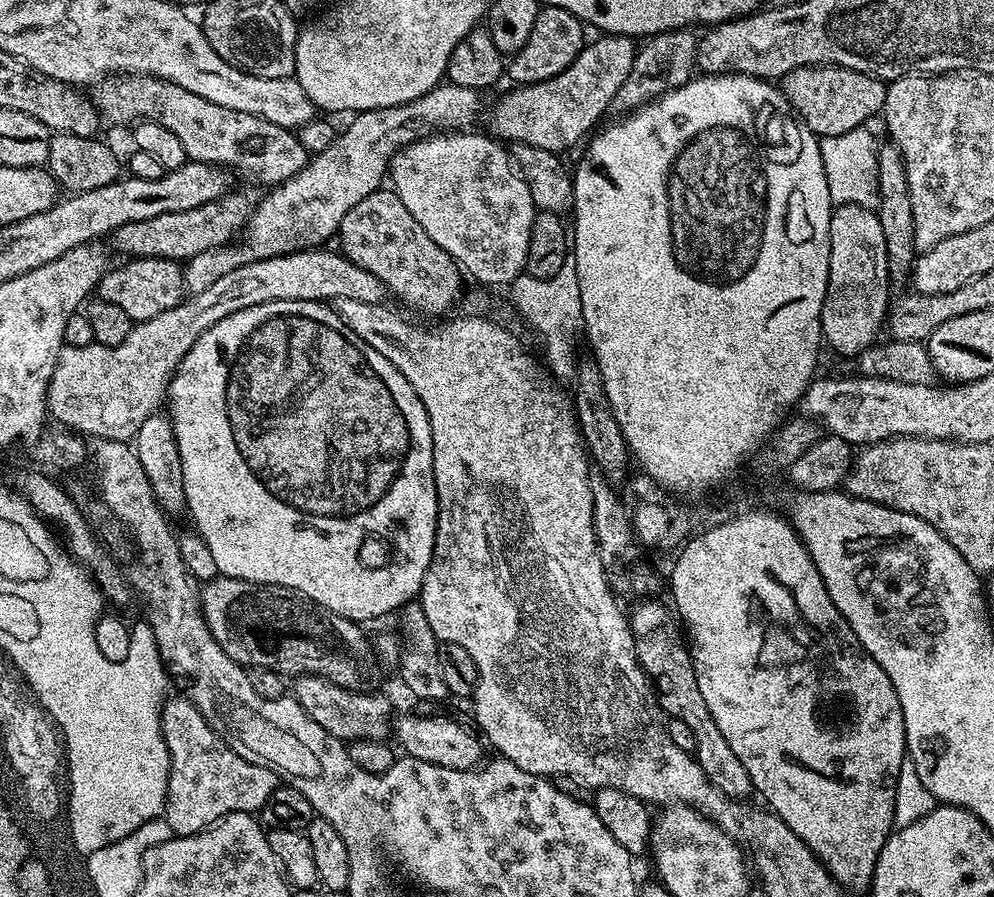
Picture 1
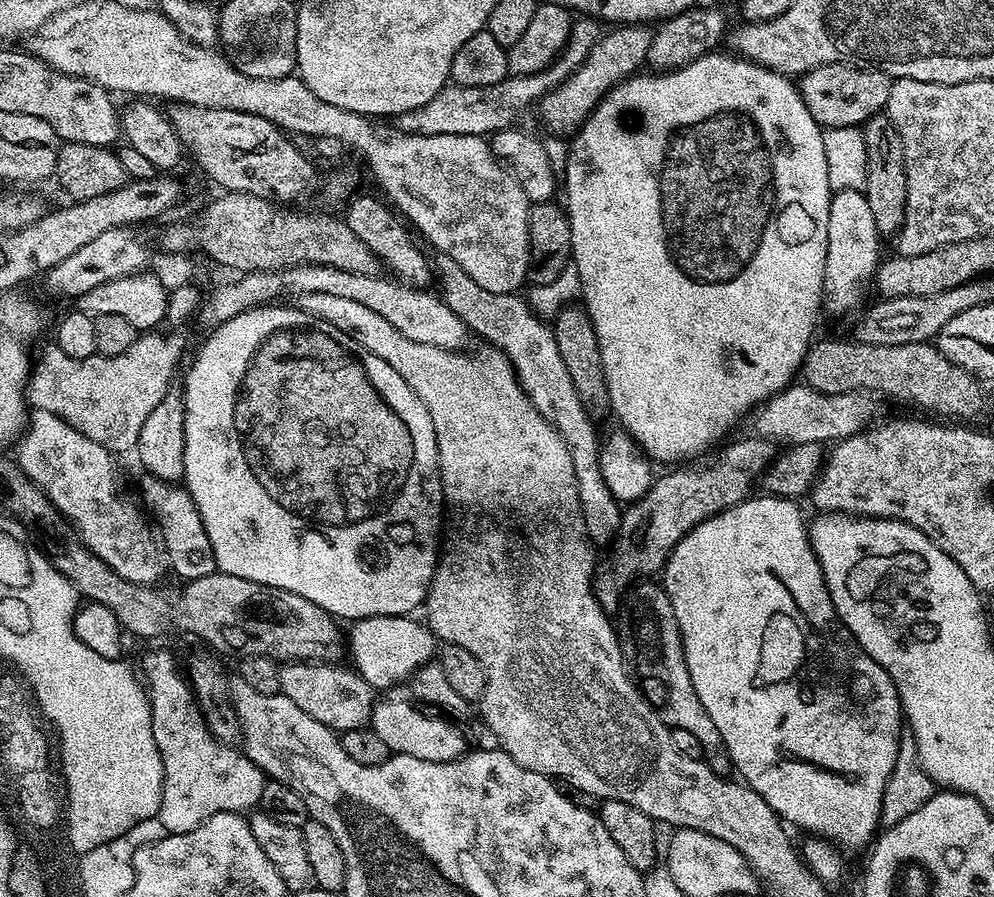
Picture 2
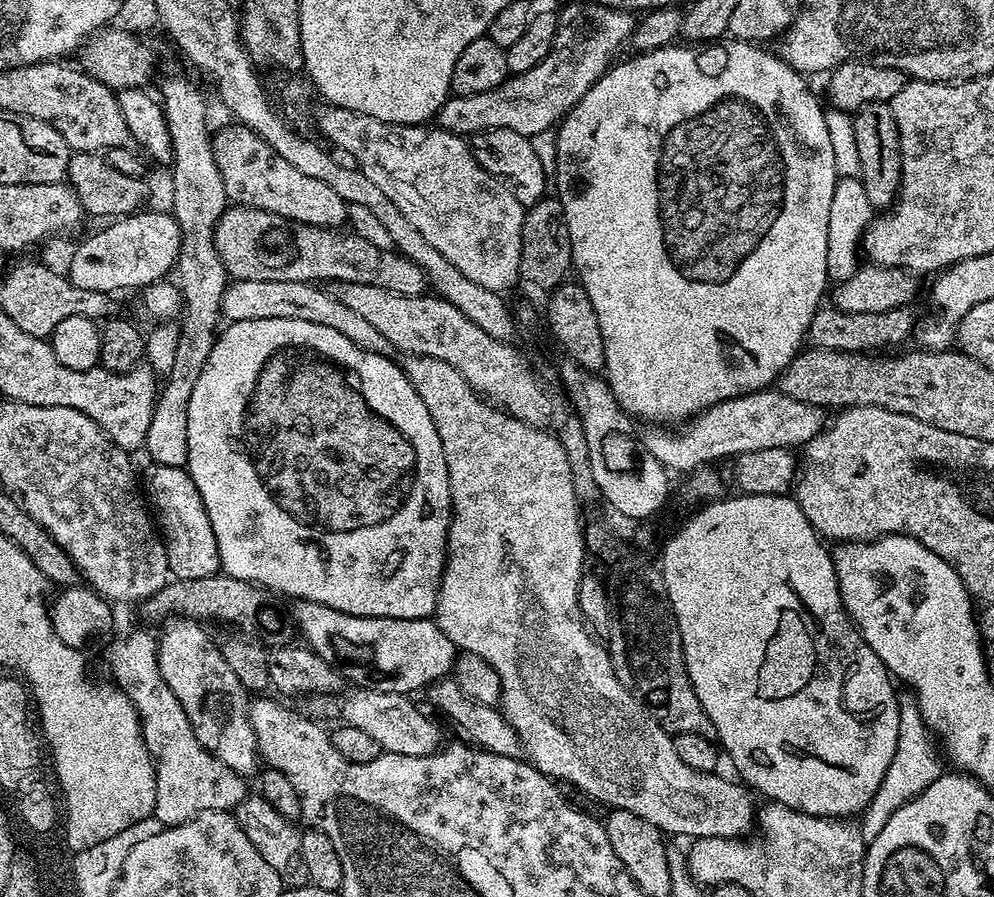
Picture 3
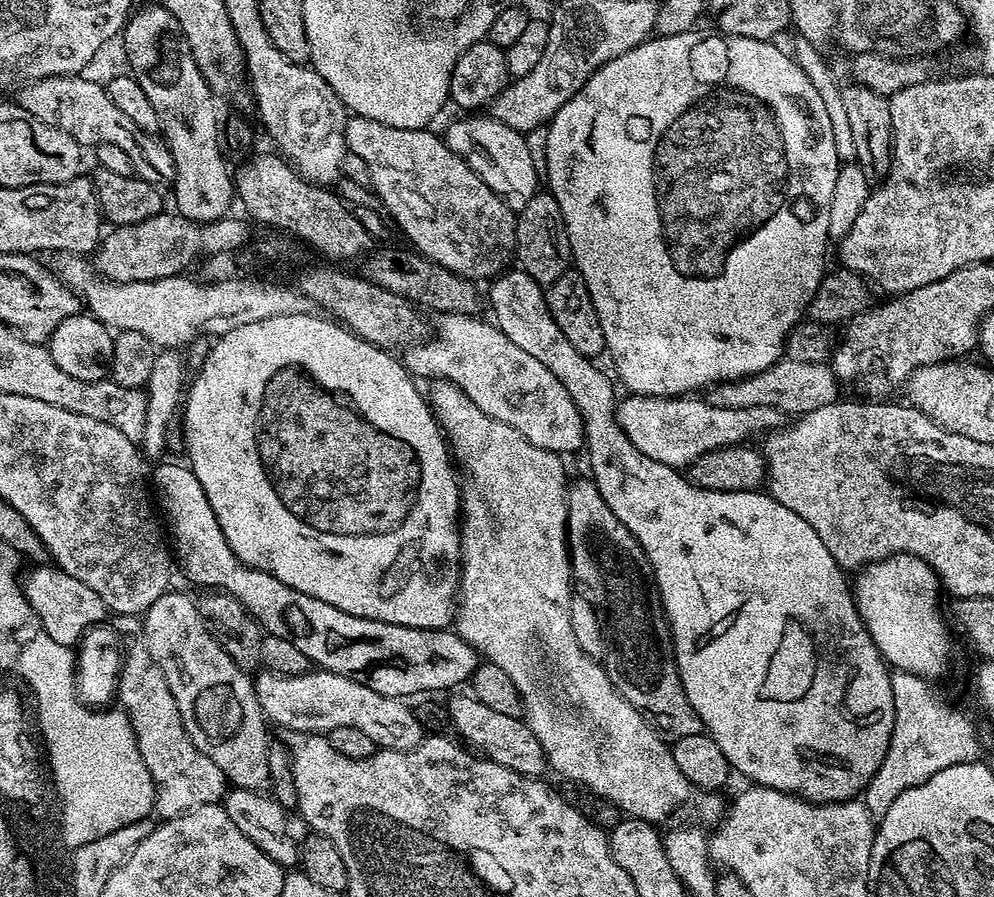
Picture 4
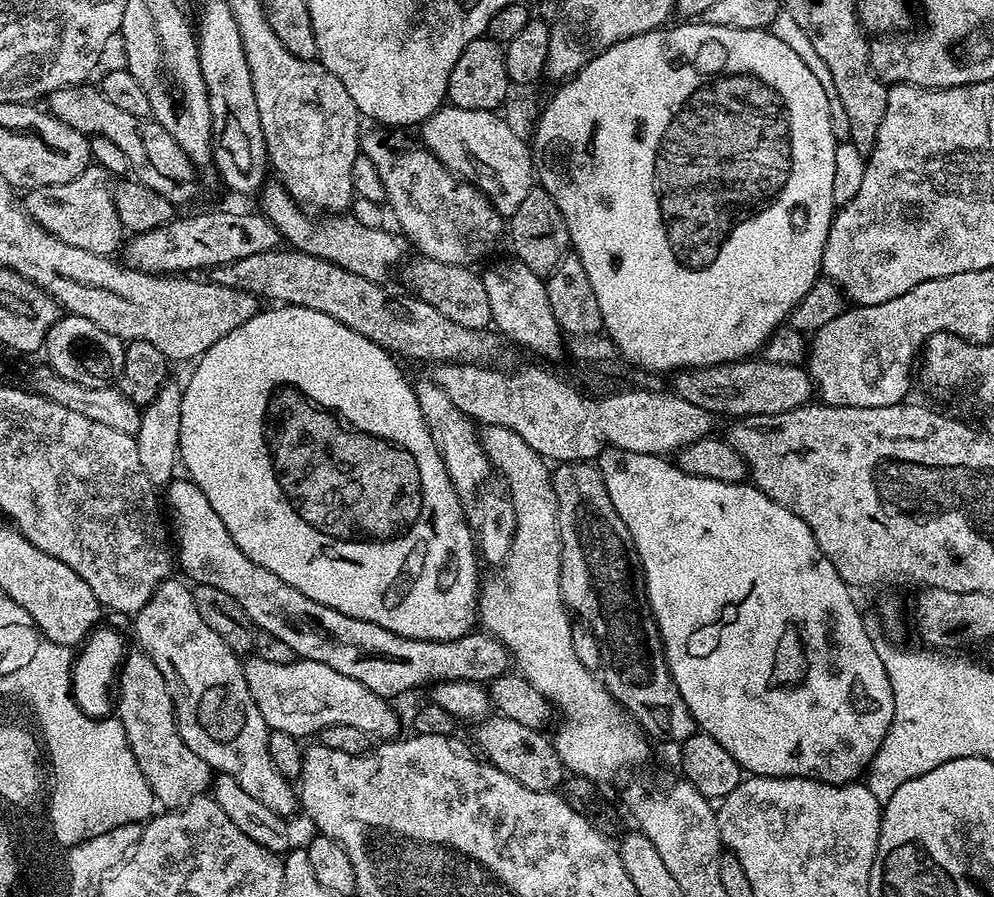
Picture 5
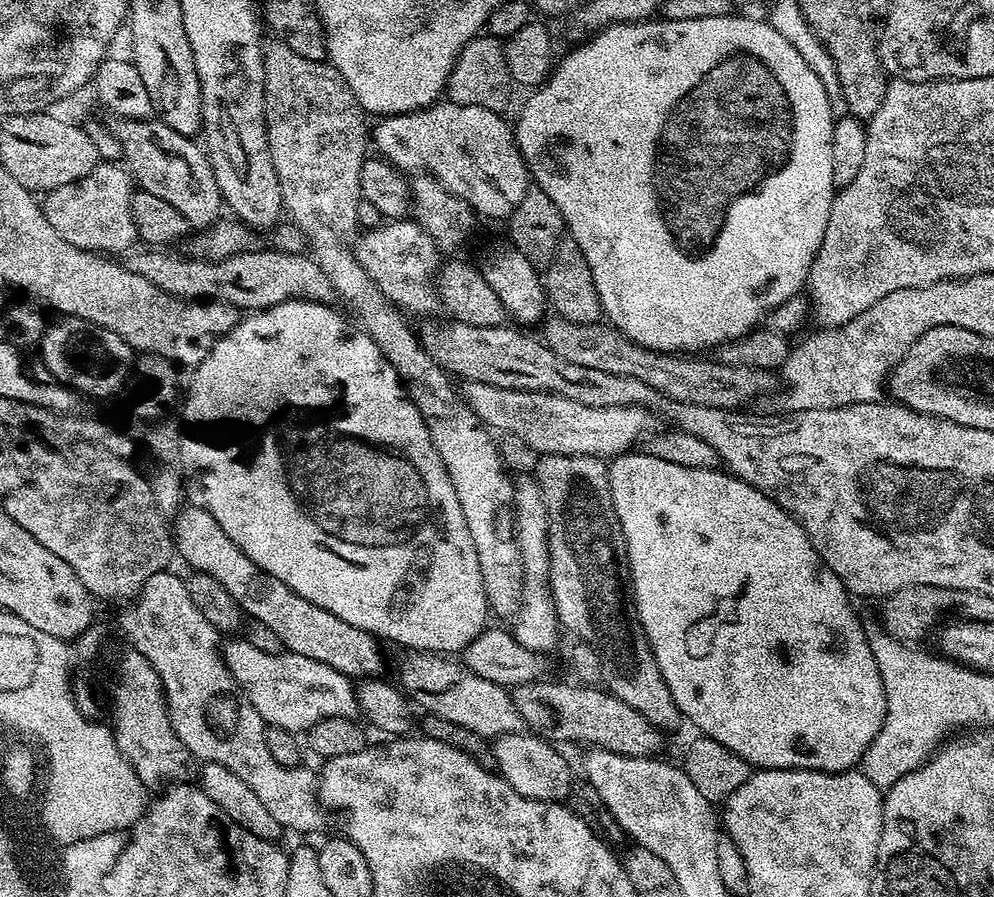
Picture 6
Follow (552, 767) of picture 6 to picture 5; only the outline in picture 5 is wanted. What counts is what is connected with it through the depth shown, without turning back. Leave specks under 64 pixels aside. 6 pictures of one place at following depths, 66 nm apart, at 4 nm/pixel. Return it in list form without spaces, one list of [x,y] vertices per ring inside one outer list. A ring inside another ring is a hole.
[[[499,714],[489,715],[475,725],[476,740],[485,752],[487,763],[492,764],[502,774],[510,774],[514,782],[522,782],[522,786],[530,786],[530,790],[554,792],[563,785],[566,769],[558,758],[556,745],[538,728],[522,726],[522,722],[514,722],[514,718],[506,718]]]

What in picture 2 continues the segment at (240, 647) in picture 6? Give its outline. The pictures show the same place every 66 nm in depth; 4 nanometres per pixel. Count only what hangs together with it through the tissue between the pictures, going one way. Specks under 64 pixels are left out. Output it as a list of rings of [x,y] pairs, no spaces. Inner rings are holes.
[[[407,699],[383,700],[373,707],[370,727],[374,734],[378,734],[378,738],[382,738],[382,742],[386,742],[389,753],[422,758],[422,762],[450,762],[464,755],[464,736],[451,719],[441,718],[439,715],[427,716],[423,707]]]

